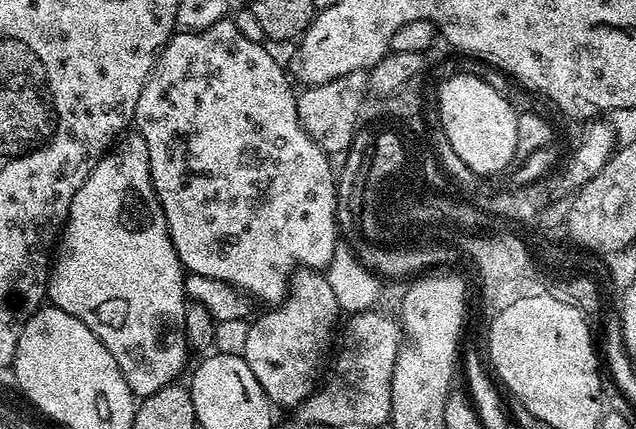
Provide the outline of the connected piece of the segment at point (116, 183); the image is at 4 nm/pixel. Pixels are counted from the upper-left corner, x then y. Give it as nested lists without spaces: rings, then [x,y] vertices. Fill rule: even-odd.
[[[138,133],[125,134],[108,154],[102,156],[98,165],[90,173],[90,177],[86,177],[86,181],[82,181],[82,189],[78,189],[78,193],[74,193],[74,201],[70,201],[68,219],[64,223],[63,231],[60,232],[58,246],[55,248],[54,258],[50,264],[47,302],[53,307],[62,309],[62,313],[70,313],[74,317],[78,317],[78,321],[82,321],[88,326],[102,341],[102,345],[106,345],[106,349],[110,349],[110,357],[114,357],[114,361],[133,396],[143,397],[150,393],[158,393],[158,389],[177,382],[181,378],[179,375],[183,373],[184,366],[188,363],[190,346],[184,334],[184,316],[188,311],[189,304],[186,302],[184,290],[185,278],[184,266],[181,265],[180,257],[172,244],[170,229],[162,211],[160,198],[150,177],[150,153],[146,149],[146,141]]]

